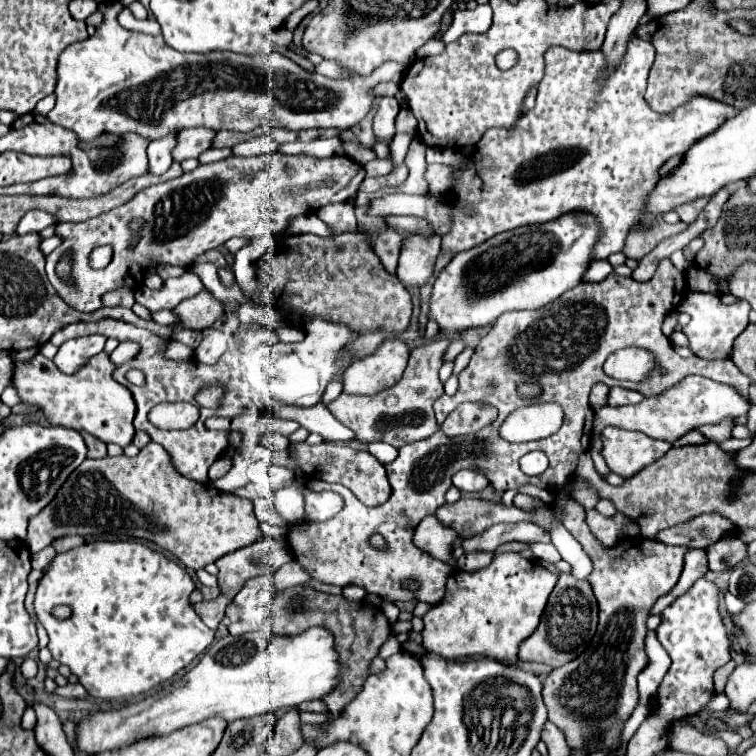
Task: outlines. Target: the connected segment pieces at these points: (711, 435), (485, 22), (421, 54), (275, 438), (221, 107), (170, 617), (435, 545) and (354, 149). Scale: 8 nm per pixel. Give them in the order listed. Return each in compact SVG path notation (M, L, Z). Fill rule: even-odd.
M722 419L720 423L714 423L714 425L700 425L700 427L696 427L696 431L704 433L710 441L718 443L718 441L724 441L730 437L732 425L734 425L732 419Z
M478 5L474 11L457 9L453 15L450 29L444 33L446 39L452 43L464 33L486 33L492 23L492 7L490 5Z
M431 39L425 45L420 47L417 52L417 58L425 58L433 55L440 54L444 51L445 47L437 47L437 39Z
M268 433L268 435L264 435L262 443L264 443L270 451L282 451L282 449L286 449L286 447L290 445L290 439L284 437L284 435L280 435L280 433Z
M112 1L112 3L102 3L100 11L104 13L104 23L96 27L96 35L80 41L80 43L72 43L68 45L68 49L62 51L60 59L58 59L58 83L56 83L56 105L54 109L50 111L50 121L54 125L60 125L72 133L76 133L78 141L94 141L98 135L102 133L114 133L114 135L124 135L124 133L136 133L140 137L146 137L150 141L154 139L162 139L166 137L168 133L178 133L182 129L190 129L190 127L206 127L206 129L212 129L212 131L222 131L222 129L228 129L228 131L252 131L256 127L262 127L262 125L270 125L270 127L280 127L280 129L290 129L290 131L302 131L302 129L316 129L316 127L340 127L340 129L348 129L348 127L354 127L356 123L360 123L366 113L370 111L370 105L372 105L372 95L370 95L370 89L374 85L378 85L380 81L396 81L400 83L402 81L402 75L404 75L404 65L396 63L396 61L388 61L384 65L380 65L374 73L370 73L368 77L352 77L352 79L342 79L342 81L336 81L336 79L330 79L330 77L324 77L324 75L318 75L318 73L310 73L310 71L304 71L300 65L296 65L292 59L276 53L276 51L270 51L270 53L262 53L262 55L242 55L242 53L234 53L234 51L210 51L210 53L176 53L176 49L172 49L170 45L166 45L164 37L162 35L146 35L146 33L138 33L138 31L128 31L124 27L120 27L117 21L117 15L122 9L122 4L119 1Z
M92 541L92 543L84 543L76 549L70 549L66 553L58 553L50 563L48 563L48 571L42 575L36 595L34 595L34 609L36 615L40 619L40 623L46 627L48 635L50 635L50 643L48 649L52 653L52 657L56 661L60 661L62 665L68 665L72 669L74 675L78 675L78 681L86 687L86 691L96 697L96 699L120 699L120 697L130 697L130 695L138 695L138 693L146 693L152 687L172 679L180 669L184 669L196 655L200 655L206 647L210 647L210 643L214 641L214 631L208 629L202 619L196 615L196 611L190 607L190 593L194 591L194 583L192 577L186 573L186 569L182 569L176 561L164 557L162 553L150 549L144 543L136 543L136 541ZM58 605L68 605L72 609L72 615L68 619L56 619L52 615L52 609Z
M424 517L413 535L413 543L432 557L440 561L452 563L452 543L456 539L456 531L440 525L436 517Z
M346 143L346 155L350 155L360 165L366 165L368 161L372 161L376 157L376 153L372 149L366 149L366 147L360 147L360 145L352 145L352 143Z

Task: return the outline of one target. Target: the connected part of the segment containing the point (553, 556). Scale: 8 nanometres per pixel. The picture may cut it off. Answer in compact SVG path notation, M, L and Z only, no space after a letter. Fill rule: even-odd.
M530 543L528 547L534 553L534 557L538 557L539 560L558 563L562 559L552 543Z

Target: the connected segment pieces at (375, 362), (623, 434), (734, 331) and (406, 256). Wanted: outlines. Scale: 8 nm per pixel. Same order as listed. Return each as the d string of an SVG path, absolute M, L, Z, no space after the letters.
M400 339L386 341L368 355L364 361L350 365L342 375L342 393L348 395L374 395L380 393L402 377L408 363L408 347Z
M606 427L600 437L600 455L606 459L610 471L622 475L624 479L634 477L644 467L656 463L672 447L672 443L668 441L652 439L644 433L624 431L616 427Z
M686 293L676 309L692 317L682 331L686 333L694 355L702 355L704 359L728 359L732 355L734 339L748 327L748 315L752 307L746 301L724 305L720 303L720 297L712 293Z
M412 235L406 239L402 253L400 253L400 263L398 263L398 279L410 287L410 285L424 285L426 279L432 275L436 257L438 257L438 249L440 249L440 237L432 235L430 239L420 237L420 235Z

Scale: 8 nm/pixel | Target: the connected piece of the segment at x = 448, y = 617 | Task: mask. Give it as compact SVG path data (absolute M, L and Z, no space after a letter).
M518 553L496 555L486 569L474 573L454 571L448 577L444 599L424 615L422 645L448 659L486 655L516 667L520 643L536 631L554 585L554 573Z

